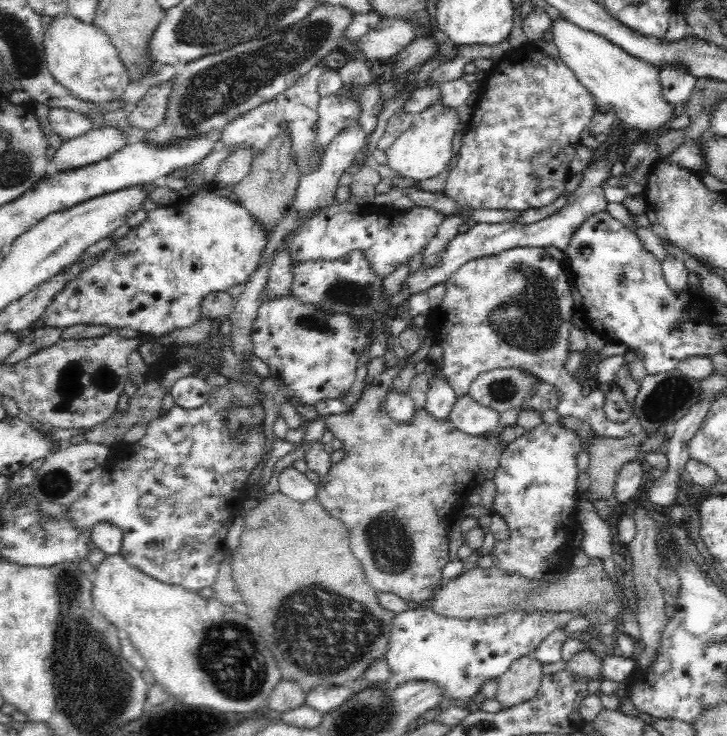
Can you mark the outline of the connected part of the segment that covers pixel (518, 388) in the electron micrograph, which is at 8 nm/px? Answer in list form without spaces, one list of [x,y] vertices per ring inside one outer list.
[[[496,368],[490,372],[478,376],[469,388],[469,396],[474,398],[481,406],[490,408],[500,415],[507,411],[522,411],[524,402],[532,397],[532,392],[538,384],[542,384],[539,378],[529,374],[520,368]]]

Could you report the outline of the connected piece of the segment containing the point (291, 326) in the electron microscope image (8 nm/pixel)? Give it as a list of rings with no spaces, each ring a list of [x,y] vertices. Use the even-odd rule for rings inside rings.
[[[296,295],[264,301],[257,308],[249,334],[254,347],[252,353],[268,366],[269,378],[274,380],[288,403],[294,405],[297,410],[301,407],[314,409],[326,400],[344,396],[355,382],[359,360],[380,336],[372,315],[354,316],[346,312],[326,311],[314,303],[298,299]]]

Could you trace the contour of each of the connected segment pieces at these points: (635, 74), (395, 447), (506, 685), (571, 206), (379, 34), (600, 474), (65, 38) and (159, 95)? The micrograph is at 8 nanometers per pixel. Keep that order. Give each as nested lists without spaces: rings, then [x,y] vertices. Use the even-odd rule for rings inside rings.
[[[562,17],[551,20],[549,30],[559,59],[593,96],[595,104],[615,113],[624,129],[639,128],[650,135],[674,118],[677,109],[671,104],[665,104],[662,98],[656,66],[630,56],[630,53],[606,37]]]
[[[400,360],[400,363],[397,366],[395,366],[393,369],[384,370],[384,372],[380,376],[377,376],[376,379],[374,380],[374,383],[368,388],[365,388],[363,390],[361,394],[361,398],[359,399],[359,402],[352,408],[352,410],[350,410],[350,412],[342,415],[338,414],[338,415],[331,415],[330,417],[326,417],[327,420],[325,421],[326,422],[325,426],[326,428],[330,429],[333,432],[334,438],[336,438],[336,440],[340,440],[340,442],[342,442],[342,450],[344,452],[344,455],[342,456],[342,459],[339,462],[335,463],[330,467],[330,470],[328,470],[328,474],[326,474],[324,478],[320,479],[320,481],[317,484],[317,491],[315,496],[320,501],[320,504],[326,509],[326,512],[329,512],[335,519],[340,519],[344,523],[344,526],[347,528],[348,530],[347,535],[350,536],[350,540],[349,540],[350,550],[352,551],[352,554],[357,558],[357,561],[359,562],[359,566],[361,566],[361,571],[363,572],[364,580],[366,580],[366,584],[368,584],[370,588],[374,588],[376,592],[387,592],[388,594],[395,594],[395,596],[400,598],[400,600],[403,600],[404,602],[406,602],[406,604],[409,604],[408,608],[410,608],[410,606],[413,606],[414,609],[418,609],[418,608],[430,609],[430,605],[428,605],[430,603],[430,600],[434,598],[434,594],[436,594],[436,590],[440,588],[440,586],[445,582],[444,578],[442,577],[442,568],[444,568],[444,566],[448,564],[448,561],[450,558],[450,550],[448,549],[450,548],[450,541],[448,541],[448,538],[449,538],[448,531],[453,524],[459,521],[460,510],[462,510],[462,506],[466,504],[467,496],[470,496],[470,492],[472,492],[474,488],[482,488],[486,482],[490,482],[495,478],[496,472],[498,471],[498,468],[499,468],[498,466],[500,466],[500,460],[502,458],[502,454],[504,454],[504,450],[507,446],[502,445],[502,439],[500,439],[500,435],[498,433],[495,434],[493,430],[482,433],[481,435],[472,435],[470,433],[462,432],[462,430],[456,428],[456,426],[452,424],[452,421],[438,420],[434,418],[434,416],[431,416],[428,413],[428,410],[425,410],[425,408],[422,408],[422,410],[416,410],[416,412],[414,412],[414,416],[410,418],[410,421],[406,421],[405,423],[392,420],[392,418],[390,418],[390,416],[387,414],[387,411],[383,408],[383,402],[384,402],[384,398],[386,398],[386,395],[385,395],[386,391],[391,387],[392,382],[396,378],[396,374],[398,374],[398,370],[400,370],[400,364],[402,364],[401,363],[402,361],[403,360]],[[398,426],[402,426],[402,442],[398,442]]]
[[[531,656],[520,657],[503,672],[497,680],[494,696],[502,709],[509,709],[518,703],[534,698],[541,683],[542,664]]]
[[[615,142],[608,152],[603,154],[598,159],[592,161],[581,172],[582,178],[576,189],[571,192],[571,195],[567,198],[567,201],[550,216],[536,222],[534,224],[526,224],[526,226],[518,226],[512,222],[501,223],[478,223],[477,225],[470,227],[468,231],[464,233],[456,234],[456,238],[450,242],[448,250],[442,254],[442,262],[438,268],[430,268],[430,270],[419,269],[417,273],[412,276],[408,276],[403,286],[403,290],[400,291],[392,300],[391,304],[398,306],[404,299],[408,299],[412,294],[416,292],[426,291],[434,284],[438,282],[445,282],[445,280],[458,270],[463,264],[466,264],[467,260],[474,260],[481,256],[494,256],[499,252],[504,252],[513,248],[532,248],[532,247],[546,247],[554,246],[554,248],[563,248],[570,240],[571,232],[591,214],[600,212],[605,209],[607,200],[604,194],[606,187],[602,187],[602,184],[607,184],[612,179],[612,166],[616,164],[622,157],[620,156],[620,150],[622,150],[622,142]]]
[[[386,18],[378,24],[376,30],[372,30],[354,44],[358,48],[357,52],[362,50],[365,58],[391,60],[397,52],[413,41],[414,31],[411,22],[407,20]]]
[[[559,416],[560,421],[568,430],[572,430],[574,434],[581,438],[581,442],[586,442],[587,452],[589,454],[589,467],[587,468],[588,480],[590,480],[590,488],[586,494],[588,502],[594,504],[594,502],[607,501],[613,497],[615,490],[615,483],[618,474],[622,470],[624,464],[628,462],[634,462],[639,458],[641,444],[643,444],[651,435],[650,432],[640,431],[634,436],[628,436],[628,438],[606,438],[600,435],[596,435],[594,430],[588,425],[588,423],[582,421],[579,418],[564,418]]]
[[[68,11],[52,17],[50,23],[43,27],[43,55],[46,66],[58,83],[66,87],[72,95],[80,97],[84,101],[105,103],[114,97],[122,97],[126,87],[131,83],[130,80],[132,80],[106,33],[94,23],[88,24],[78,20],[78,17],[73,16]]]
[[[162,82],[160,86],[154,86],[148,90],[124,119],[131,128],[137,128],[142,132],[152,132],[164,122],[167,109],[168,95],[171,91],[170,82]]]

